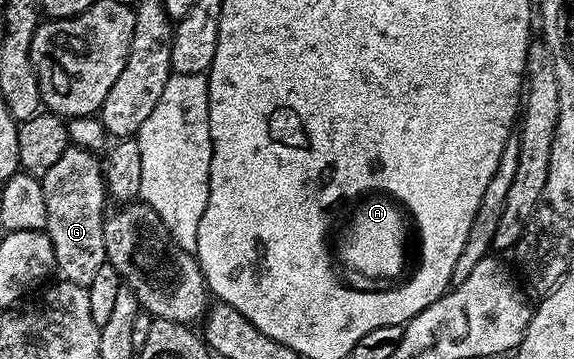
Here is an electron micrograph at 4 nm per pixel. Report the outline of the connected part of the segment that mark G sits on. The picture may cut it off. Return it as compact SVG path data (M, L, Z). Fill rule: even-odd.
M70 145L40 180L46 198L46 232L54 245L57 270L61 271L65 282L88 287L106 261L104 203L108 201L108 194L101 162L84 147Z

